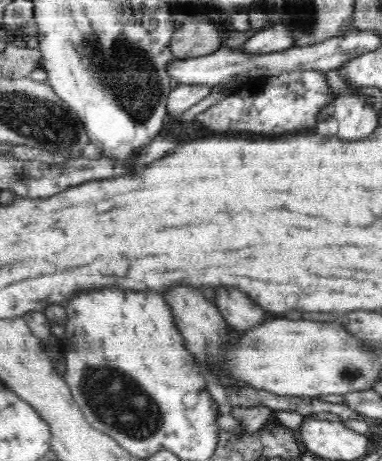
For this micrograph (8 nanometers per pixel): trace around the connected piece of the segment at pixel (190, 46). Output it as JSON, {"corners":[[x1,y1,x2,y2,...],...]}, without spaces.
{"corners":[[187,20,176,29,170,50,174,58,184,60,211,55,222,48,222,37,213,23,206,20]]}

